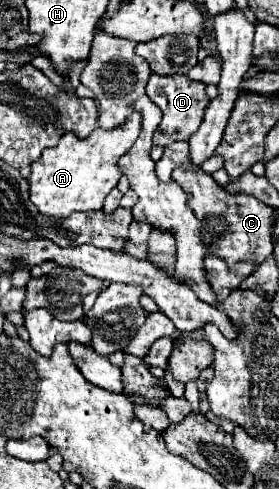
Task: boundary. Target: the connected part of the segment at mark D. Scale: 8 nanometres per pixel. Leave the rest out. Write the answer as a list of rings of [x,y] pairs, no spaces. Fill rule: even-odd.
[[[152,75],[152,101],[162,109],[162,121],[153,134],[153,144],[166,147],[176,141],[188,141],[188,137],[200,127],[210,97],[206,95],[206,85],[190,81],[186,75]]]

